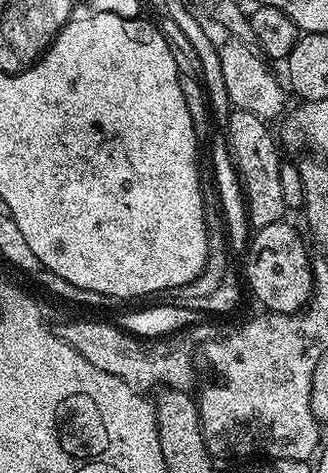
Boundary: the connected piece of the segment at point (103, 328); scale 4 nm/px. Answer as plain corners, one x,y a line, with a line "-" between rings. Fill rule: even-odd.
78,319
75,323
60,324
56,327
56,333
65,343
70,343
72,349
84,357
84,361
96,365
96,369
104,369
104,373
112,373
112,377
120,377
120,381
127,383
133,391
150,393
163,387
171,387
176,391
191,390
194,383
194,363
190,360
193,330
182,330
165,338
148,339
130,335
113,322
110,323

